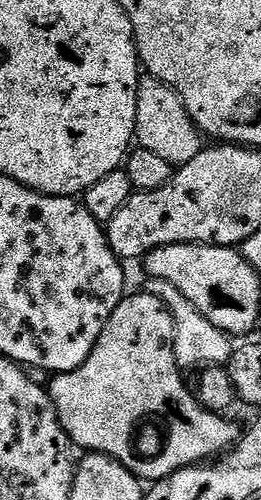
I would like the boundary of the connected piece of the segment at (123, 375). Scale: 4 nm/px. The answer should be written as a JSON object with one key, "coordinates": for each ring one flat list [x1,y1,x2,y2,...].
{"coordinates":[[143,291,143,293,131,292,122,298,122,302,112,311,112,319,104,327,96,347,92,347,92,355,76,371,71,373,60,373,53,378,54,389,52,388,52,400,54,410,58,413,58,422,62,425,62,430,70,436,70,441,79,450,86,453,103,453,112,459,116,459,128,471,132,471,134,476,143,483,157,483,172,474,178,473,181,469,188,469,191,465,201,465,209,462,211,459,217,459,227,451,234,448,240,440,240,428,234,421,226,421,223,414,208,411,200,404,197,399,195,390,186,386,183,370,178,367,176,351,174,350,174,320,172,315,166,309,166,305,159,297,152,292]]}

